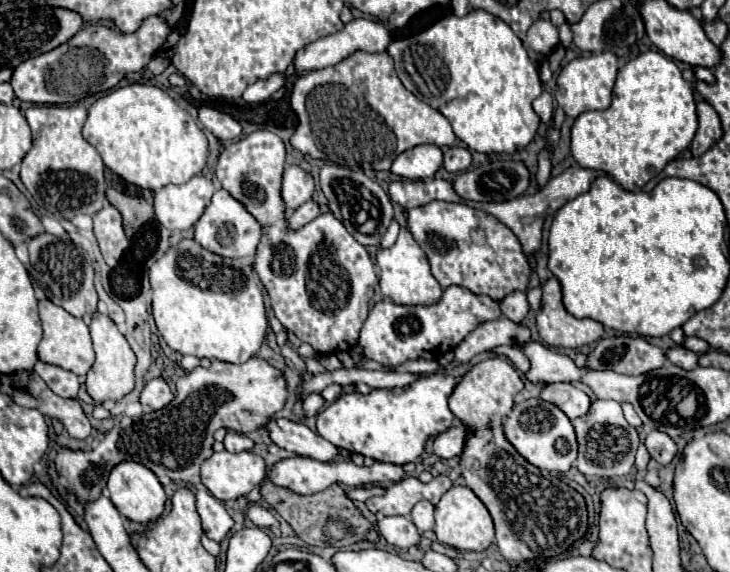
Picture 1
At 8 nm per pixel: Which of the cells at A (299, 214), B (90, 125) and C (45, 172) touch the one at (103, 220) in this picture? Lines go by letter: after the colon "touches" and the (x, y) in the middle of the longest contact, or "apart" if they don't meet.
A: apart
B: apart
C: touches (100, 209)

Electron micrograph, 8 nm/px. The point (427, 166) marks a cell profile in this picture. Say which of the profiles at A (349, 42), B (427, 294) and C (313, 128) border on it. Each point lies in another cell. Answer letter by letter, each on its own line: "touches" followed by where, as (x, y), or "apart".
A: apart
B: apart
C: touches (415, 146)

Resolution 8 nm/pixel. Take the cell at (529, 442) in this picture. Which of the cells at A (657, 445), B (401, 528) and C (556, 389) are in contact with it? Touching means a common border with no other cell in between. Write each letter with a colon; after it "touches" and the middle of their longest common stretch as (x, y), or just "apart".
A: apart
B: apart
C: touches (556, 406)

